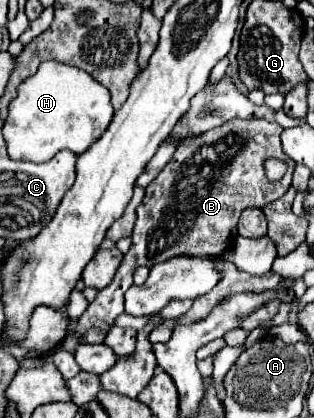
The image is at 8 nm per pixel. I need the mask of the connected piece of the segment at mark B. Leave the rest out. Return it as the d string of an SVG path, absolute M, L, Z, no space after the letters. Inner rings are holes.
M234 119L228 121L226 125L214 129L210 133L210 141L202 143L202 137L192 137L188 143L188 137L176 147L176 153L172 157L172 161L160 171L160 175L146 187L146 195L144 201L138 205L136 209L136 225L134 225L134 233L132 233L132 247L130 251L124 255L114 281L98 291L96 299L88 305L88 309L84 311L84 315L78 319L76 325L76 333L82 335L92 327L98 327L102 331L108 331L116 317L120 313L124 313L124 293L126 289L132 285L132 273L136 267L146 265L152 267L158 261L166 261L174 255L212 255L212 253L222 253L230 241L234 241L234 237L238 235L236 225L238 225L238 217L246 207L264 207L268 203L272 203L282 197L292 185L292 176L296 163L288 159L288 155L282 151L280 145L280 133L284 129L278 123L270 123L264 119ZM266 159L280 159L288 165L284 177L279 181L268 181L266 179L266 171L264 171L264 161ZM172 207L172 215L166 215L166 209Z

